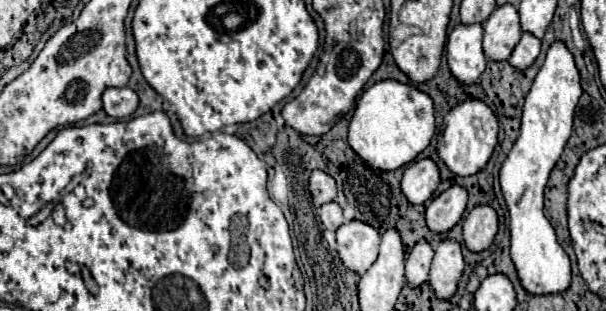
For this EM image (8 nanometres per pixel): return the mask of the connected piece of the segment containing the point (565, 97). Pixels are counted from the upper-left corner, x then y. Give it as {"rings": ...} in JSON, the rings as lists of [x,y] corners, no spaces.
{"rings":[[[555,41],[525,97],[519,137],[499,171],[499,185],[509,209],[511,259],[519,281],[529,295],[563,293],[571,285],[569,257],[557,243],[557,235],[543,215],[543,191],[549,173],[571,135],[573,115],[581,93],[581,77],[575,67],[575,59],[563,41]]]}

